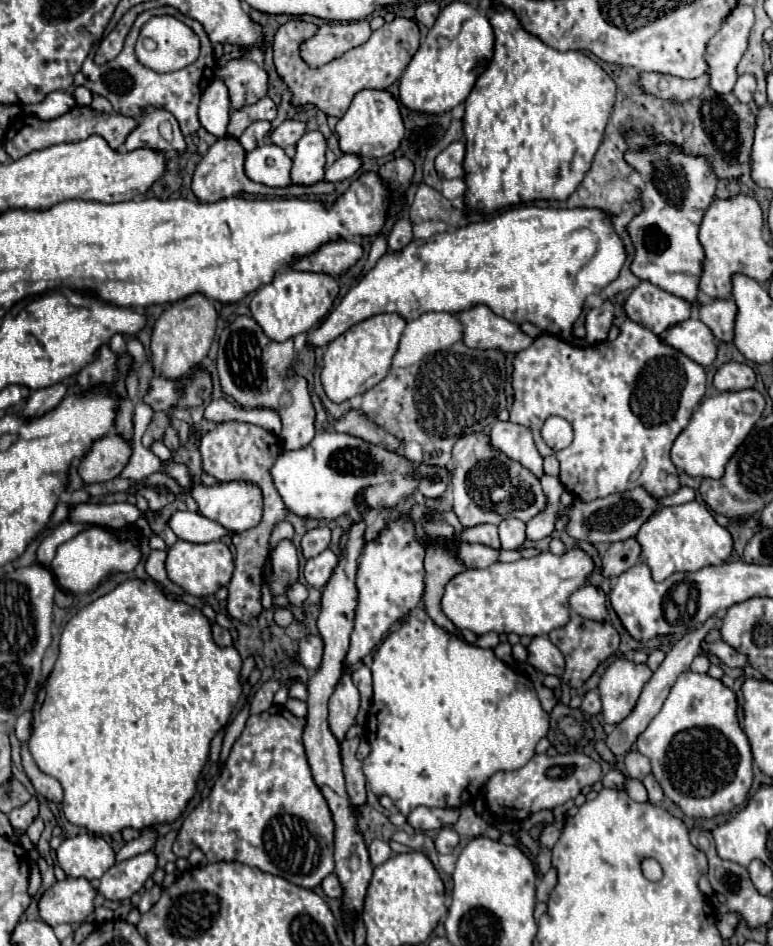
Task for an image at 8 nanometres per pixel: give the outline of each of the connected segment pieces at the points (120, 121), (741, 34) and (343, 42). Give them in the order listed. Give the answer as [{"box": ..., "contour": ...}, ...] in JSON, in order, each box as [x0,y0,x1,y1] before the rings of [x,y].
[{"box":[5,107,137,159],"contour":[[[73,107],[69,113],[57,117],[57,119],[51,119],[51,121],[41,121],[39,117],[35,115],[19,115],[15,119],[15,123],[9,127],[9,131],[5,133],[5,151],[9,153],[11,159],[21,159],[33,151],[39,151],[39,149],[45,149],[45,147],[51,147],[51,145],[57,145],[57,143],[65,143],[65,141],[73,141],[73,139],[85,139],[89,135],[99,135],[103,137],[111,149],[119,149],[127,135],[137,127],[137,121],[133,117],[123,117],[119,113],[99,113],[91,107]]]},{"box":[705,5,753,93],"contour":[[[737,5],[723,21],[721,29],[709,39],[705,61],[709,65],[709,85],[719,93],[733,91],[737,81],[737,63],[747,49],[749,31],[753,27],[753,9]]]},{"box":[301,19,371,67],"contour":[[[367,19],[353,23],[321,25],[317,35],[307,39],[307,43],[303,43],[301,57],[309,67],[319,67],[343,55],[345,51],[363,45],[369,37],[371,37],[371,27]]]}]

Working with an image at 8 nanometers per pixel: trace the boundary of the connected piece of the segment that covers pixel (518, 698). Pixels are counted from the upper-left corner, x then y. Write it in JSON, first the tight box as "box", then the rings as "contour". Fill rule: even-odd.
{"box":[363,605,549,815],"contour":[[[421,605],[411,609],[401,619],[401,625],[395,631],[391,631],[383,639],[383,643],[377,647],[377,651],[373,655],[373,663],[371,663],[371,673],[373,673],[373,699],[371,699],[369,717],[367,717],[369,723],[365,727],[365,739],[371,745],[371,753],[363,761],[363,771],[365,771],[365,777],[367,777],[371,791],[375,795],[391,797],[391,801],[395,803],[395,807],[403,815],[409,815],[419,805],[425,805],[425,807],[461,807],[461,805],[469,803],[491,775],[495,775],[497,771],[513,771],[513,769],[523,767],[523,763],[527,763],[535,755],[535,745],[539,743],[539,739],[545,737],[549,731],[549,713],[545,713],[541,709],[541,703],[539,703],[537,693],[535,693],[535,685],[529,677],[525,677],[523,673],[511,669],[501,659],[497,659],[493,649],[481,649],[481,647],[469,645],[463,639],[459,639],[457,635],[451,635],[445,629],[441,629],[439,625],[435,625]]]}

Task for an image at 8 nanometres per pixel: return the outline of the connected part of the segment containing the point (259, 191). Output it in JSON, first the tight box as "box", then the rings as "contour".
{"box":[193,137,335,201],"contour":[[[221,137],[217,139],[209,151],[203,155],[201,163],[197,165],[195,173],[193,173],[193,193],[199,201],[219,201],[219,199],[227,199],[233,197],[237,193],[249,193],[249,195],[265,195],[265,197],[303,197],[303,195],[327,195],[327,193],[335,193],[335,183],[329,181],[319,181],[315,185],[289,185],[283,189],[273,189],[261,183],[251,181],[245,171],[243,171],[243,161],[245,161],[245,149],[241,147],[241,143],[235,137]]]}

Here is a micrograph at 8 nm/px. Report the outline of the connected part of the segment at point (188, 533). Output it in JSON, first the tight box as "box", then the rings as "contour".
{"box":[169,511,229,543],"contour":[[[191,511],[173,513],[169,519],[169,527],[173,529],[173,533],[179,539],[191,541],[191,543],[209,543],[209,541],[221,539],[223,535],[229,533],[219,523],[207,519],[199,513],[191,513]]]}

